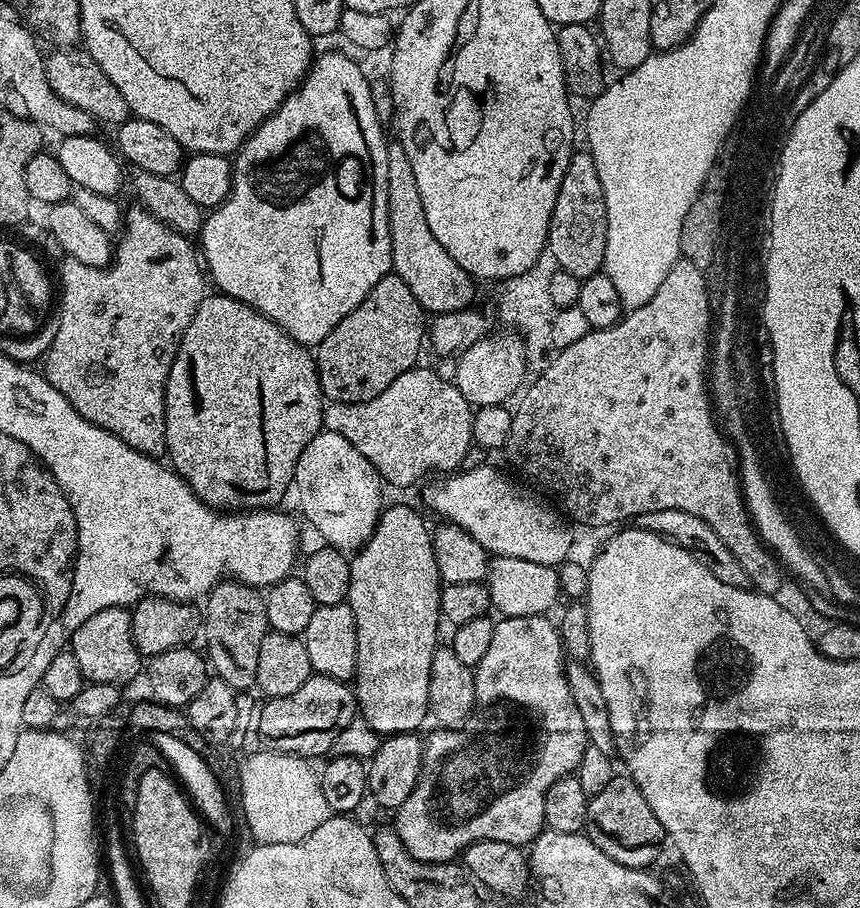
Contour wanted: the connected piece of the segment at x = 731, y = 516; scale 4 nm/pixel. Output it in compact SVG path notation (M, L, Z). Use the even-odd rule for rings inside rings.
M670 278L666 282L666 286L662 288L662 292L656 296L656 300L650 298L650 302L646 302L646 306L631 309L627 314L621 316L620 321L614 326L593 328L585 336L578 338L578 342L559 349L555 353L556 357L541 370L540 377L532 385L529 383L523 389L524 401L512 412L512 425L506 453L508 452L509 458L530 479L545 484L564 503L563 511L573 521L576 519L578 523L585 524L588 528L604 528L607 524L620 526L625 522L635 521L642 514L650 514L654 510L686 510L686 514L694 514L694 518L702 518L702 522L706 522L706 526L710 526L710 530L714 530L714 534L718 534L718 538L722 538L722 542L726 542L730 554L734 554L734 558L738 558L742 570L746 570L749 585L755 591L764 593L765 596L776 596L779 593L779 588L784 584L785 569L773 551L761 539L756 525L753 524L750 509L745 501L745 489L742 487L742 476L738 471L738 460L737 457L736 460L732 457L733 445L729 443L725 433L718 425L708 418L708 411L705 408L703 391L706 384L701 375L701 364L703 363L703 354L709 348L710 338L710 325L704 321L705 307L704 292L700 292L700 288L698 288L698 292L694 292L694 288L690 288L688 284L678 284L676 278ZM668 294L678 294L678 298L684 298L684 300L672 300L672 298L668 298Z

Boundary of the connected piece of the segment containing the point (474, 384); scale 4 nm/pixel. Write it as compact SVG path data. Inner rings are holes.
M516 330L504 331L508 332L493 331L478 342L474 342L474 346L470 346L470 350L455 357L456 376L454 375L454 383L473 409L498 406L499 404L507 405L508 399L516 391L517 395L525 383L524 371L528 368L527 350L529 351L526 347L525 337Z

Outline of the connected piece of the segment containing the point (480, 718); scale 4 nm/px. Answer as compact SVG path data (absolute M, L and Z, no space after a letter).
M547 615L542 616L505 616L503 618L496 620L496 629L494 630L494 639L490 641L490 646L486 650L485 656L482 658L482 662L478 662L474 669L476 674L476 708L478 711L475 713L474 718L469 719L467 723L458 728L447 728L447 727L437 727L435 730L437 732L432 732L429 736L426 736L424 740L424 753L422 754L422 766L420 767L420 777L418 782L414 786L414 790L410 794L410 798L406 798L406 802L402 802L402 806L395 809L394 816L396 816L396 821L394 821L394 827L398 838L402 842L402 846L406 846L406 850L414 858L418 858L422 862L427 864L446 864L455 861L457 857L466 851L474 842L482 842L483 840L493 840L494 842L510 842L511 844L517 846L528 846L531 845L532 841L540 835L541 832L545 831L546 825L544 823L544 799L546 798L546 790L550 790L550 786L554 786L554 782L558 778L563 776L570 776L575 773L576 767L582 762L582 754L585 748L588 747L589 742L586 738L586 726L582 726L582 714L578 714L578 706L574 706L574 697L570 695L570 686L566 682L566 674L564 673L566 667L566 653L564 651L564 641L560 638L560 629L555 623L552 624L548 621L549 617Z

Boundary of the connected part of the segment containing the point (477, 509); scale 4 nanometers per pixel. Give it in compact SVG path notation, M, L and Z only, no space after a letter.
M464 468L455 474L445 475L428 492L428 504L447 523L457 524L466 530L492 556L509 556L510 558L526 558L526 562L538 562L560 566L572 548L572 532L568 529L569 521L559 511L547 508L540 500L527 496L520 488L515 488L496 468Z

